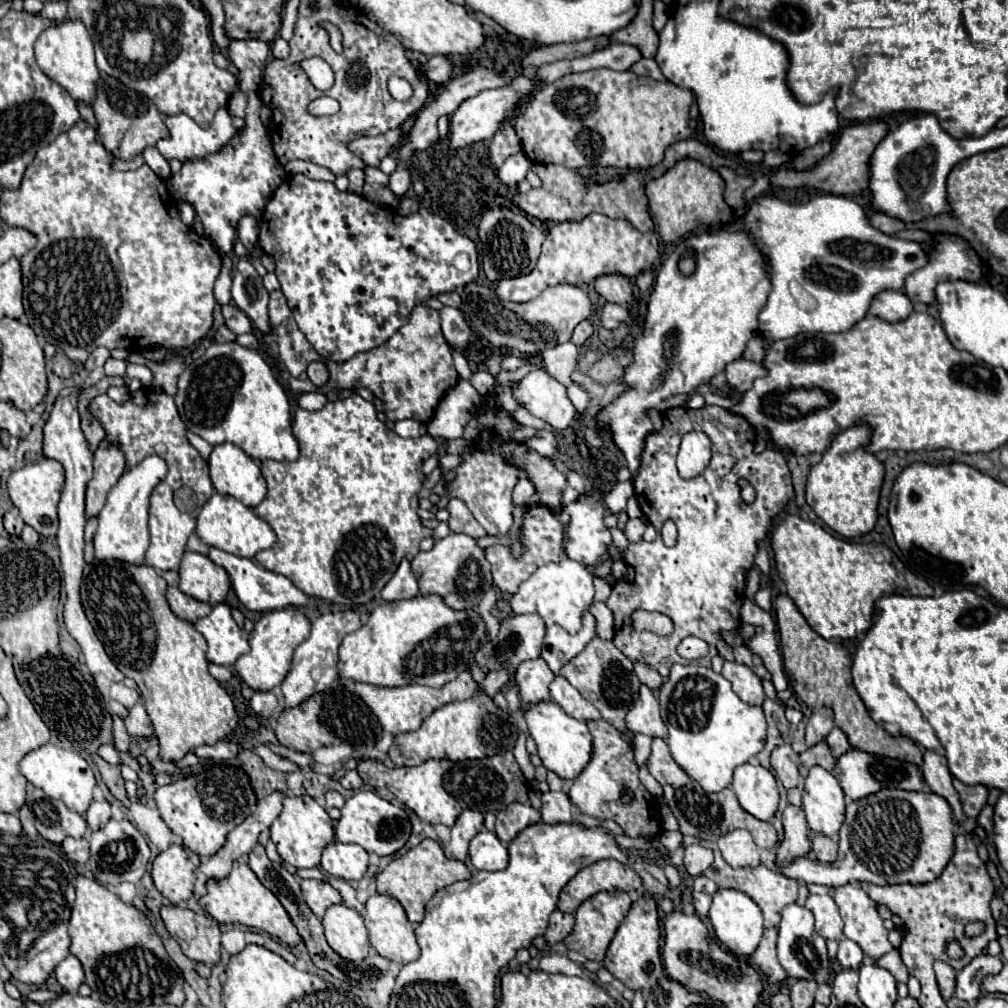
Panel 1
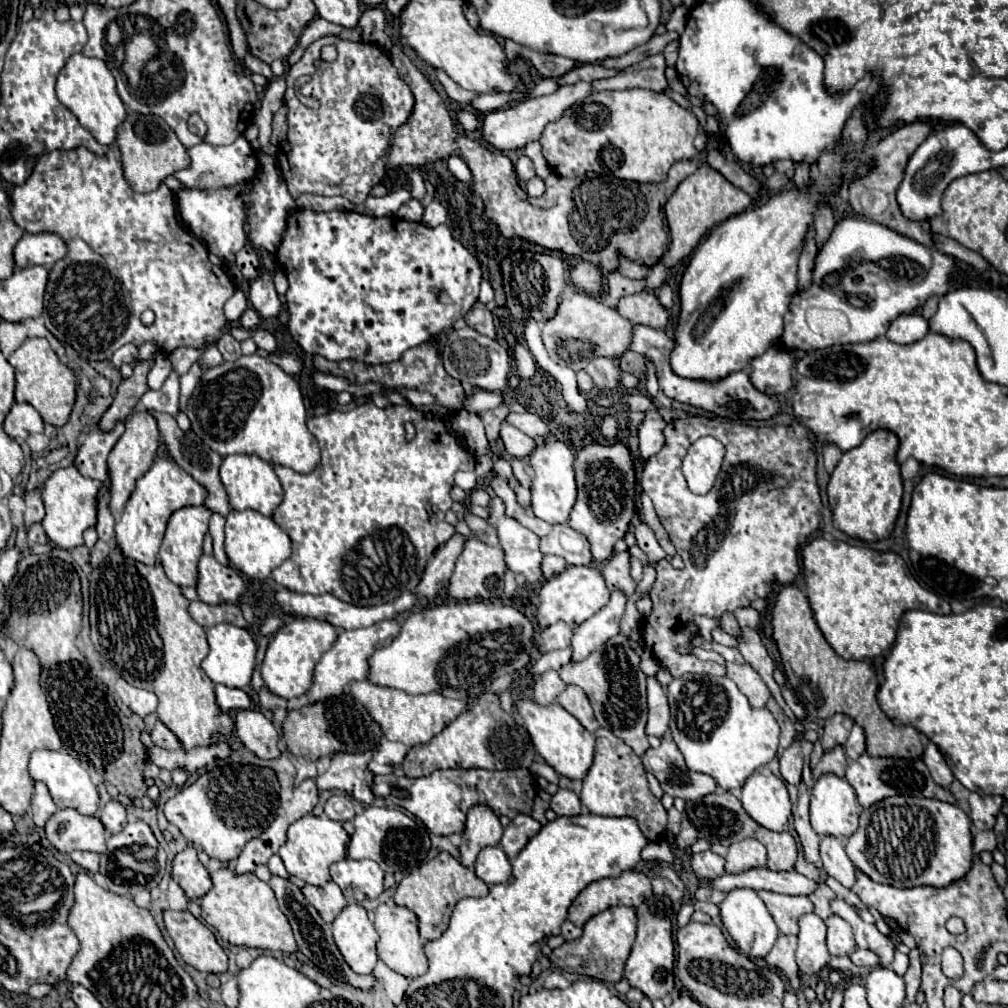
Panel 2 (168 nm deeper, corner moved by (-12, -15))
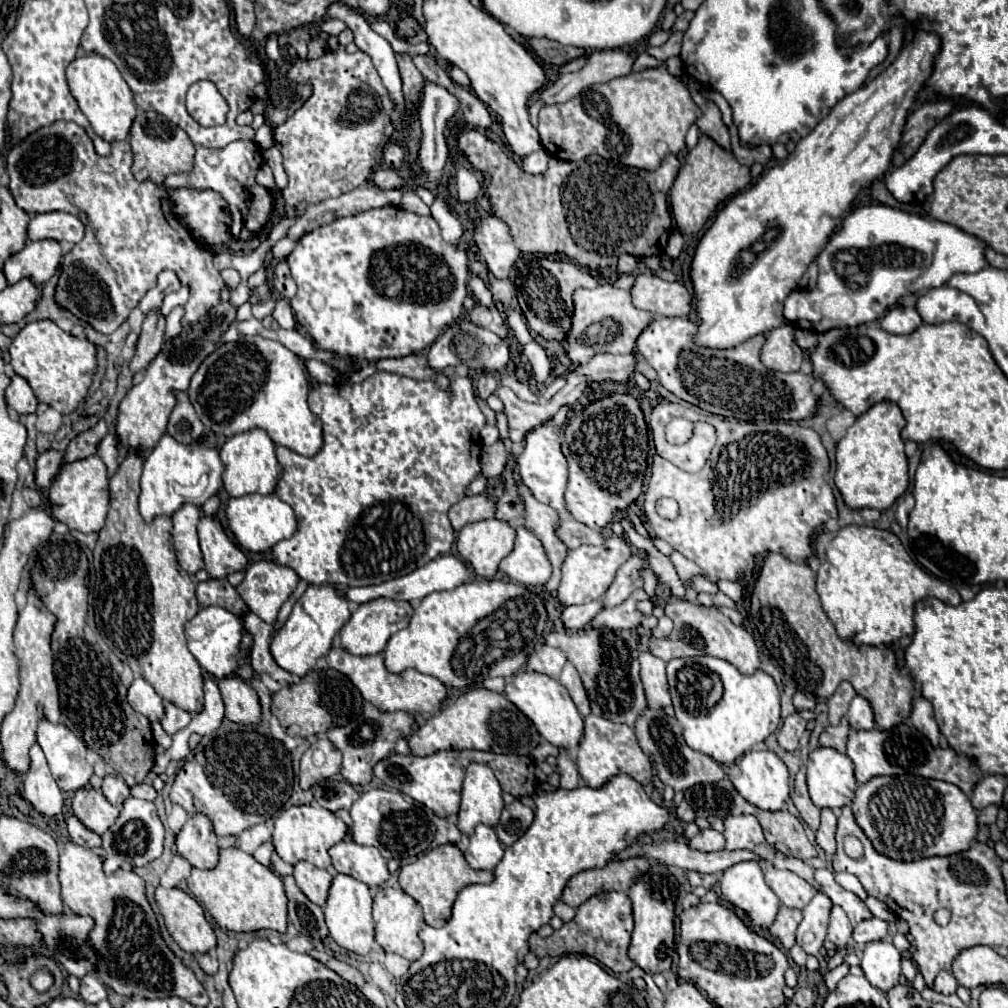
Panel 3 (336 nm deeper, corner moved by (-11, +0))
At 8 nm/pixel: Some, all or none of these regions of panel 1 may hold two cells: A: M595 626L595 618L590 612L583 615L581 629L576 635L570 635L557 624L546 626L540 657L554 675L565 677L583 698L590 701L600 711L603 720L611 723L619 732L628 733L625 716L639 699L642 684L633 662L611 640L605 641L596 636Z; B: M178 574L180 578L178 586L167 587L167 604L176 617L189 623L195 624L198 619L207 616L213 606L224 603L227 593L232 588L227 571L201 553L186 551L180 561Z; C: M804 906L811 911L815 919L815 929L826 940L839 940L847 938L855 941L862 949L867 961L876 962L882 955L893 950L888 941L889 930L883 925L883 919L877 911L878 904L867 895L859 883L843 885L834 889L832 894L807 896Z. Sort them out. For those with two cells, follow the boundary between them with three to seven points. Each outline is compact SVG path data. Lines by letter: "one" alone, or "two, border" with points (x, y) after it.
A: two, border (595, 635), (560, 670), (560, 675)
B: two, border (178, 586), (186, 594), (211, 607)
C: two, border (832, 894), (842, 920), (844, 937)

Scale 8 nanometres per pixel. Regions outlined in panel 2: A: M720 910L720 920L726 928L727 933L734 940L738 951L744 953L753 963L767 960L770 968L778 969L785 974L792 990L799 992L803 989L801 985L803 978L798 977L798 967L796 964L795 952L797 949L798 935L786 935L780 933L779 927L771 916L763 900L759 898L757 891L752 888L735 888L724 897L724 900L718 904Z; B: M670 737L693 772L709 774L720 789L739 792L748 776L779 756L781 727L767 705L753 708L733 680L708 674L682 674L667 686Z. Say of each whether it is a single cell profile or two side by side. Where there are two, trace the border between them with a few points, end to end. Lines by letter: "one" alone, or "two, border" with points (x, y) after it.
A: two, border (779, 932), (777, 939), (764, 956), (764, 959)
B: one

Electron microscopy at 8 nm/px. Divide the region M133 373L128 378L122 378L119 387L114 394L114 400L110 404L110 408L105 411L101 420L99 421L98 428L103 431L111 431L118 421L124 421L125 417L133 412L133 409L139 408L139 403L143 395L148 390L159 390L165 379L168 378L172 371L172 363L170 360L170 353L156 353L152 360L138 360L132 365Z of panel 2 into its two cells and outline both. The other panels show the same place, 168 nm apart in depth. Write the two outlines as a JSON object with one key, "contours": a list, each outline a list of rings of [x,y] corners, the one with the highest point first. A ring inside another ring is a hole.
{"contours":[[[[156,353],[154,357],[154,365],[148,372],[148,386],[150,390],[159,390],[165,379],[168,378],[172,371],[172,363],[170,360],[170,353]]],[[[137,359],[133,363],[133,373],[128,378],[122,378],[110,408],[105,411],[99,421],[99,429],[111,431],[118,421],[124,421],[133,409],[139,408],[141,398],[150,390],[147,375],[153,365],[154,359]]]]}

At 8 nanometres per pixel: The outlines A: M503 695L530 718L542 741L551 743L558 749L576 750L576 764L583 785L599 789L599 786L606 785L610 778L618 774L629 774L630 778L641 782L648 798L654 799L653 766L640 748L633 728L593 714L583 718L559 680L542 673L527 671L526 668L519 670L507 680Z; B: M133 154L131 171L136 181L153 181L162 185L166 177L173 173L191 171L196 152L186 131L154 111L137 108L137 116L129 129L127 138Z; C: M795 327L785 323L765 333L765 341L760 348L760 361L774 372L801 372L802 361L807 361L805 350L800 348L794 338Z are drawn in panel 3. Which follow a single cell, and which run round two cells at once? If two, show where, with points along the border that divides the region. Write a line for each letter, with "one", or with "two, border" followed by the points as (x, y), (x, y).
A: two, border (584, 718), (582, 735), (576, 749)
B: one
C: one

